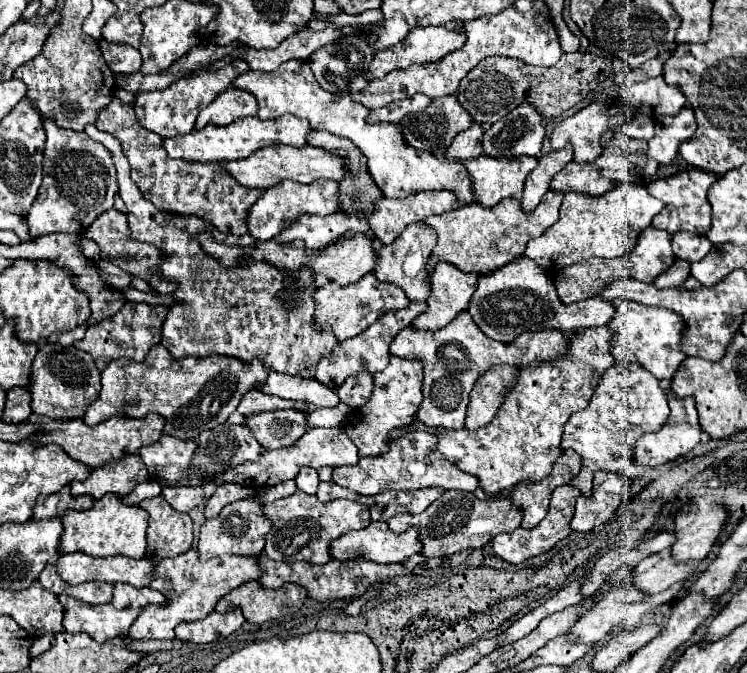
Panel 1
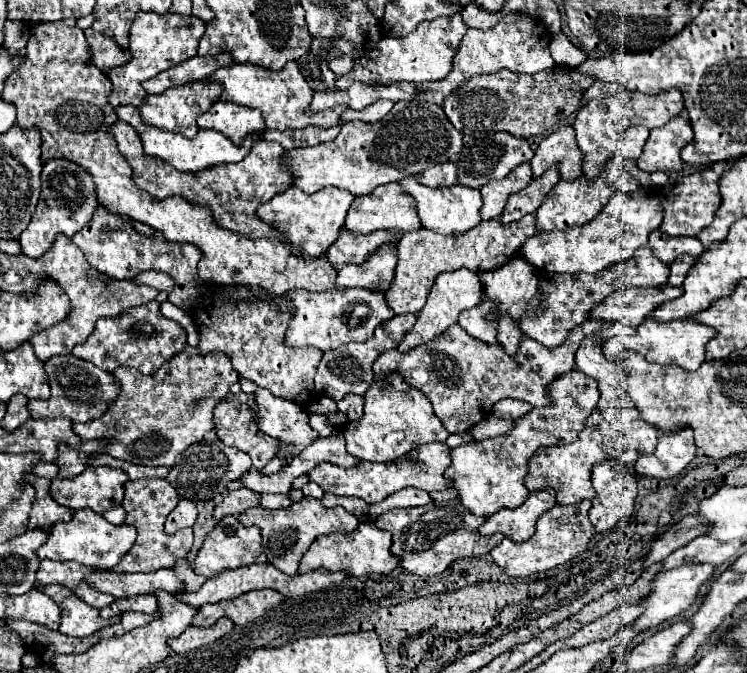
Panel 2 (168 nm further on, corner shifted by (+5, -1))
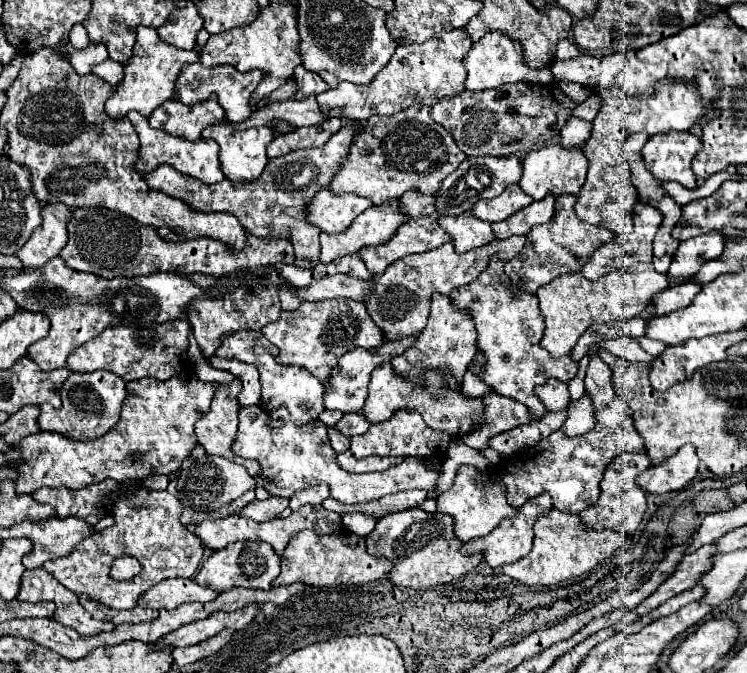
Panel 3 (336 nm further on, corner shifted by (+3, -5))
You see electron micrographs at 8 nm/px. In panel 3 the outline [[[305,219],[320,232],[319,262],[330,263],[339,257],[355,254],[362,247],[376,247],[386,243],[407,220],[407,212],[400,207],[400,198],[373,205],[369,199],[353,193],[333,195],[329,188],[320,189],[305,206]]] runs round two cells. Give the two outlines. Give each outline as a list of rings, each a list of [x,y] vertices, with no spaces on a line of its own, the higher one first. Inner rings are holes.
[[[324,188],[311,197],[302,213],[319,232],[337,234],[346,231],[368,207],[373,204],[365,197],[353,193],[333,195],[329,188]]]
[[[400,198],[390,199],[389,201],[380,205],[373,205],[365,209],[352,221],[350,227],[346,231],[337,234],[329,234],[320,232],[319,236],[319,262],[330,263],[334,259],[339,257],[345,257],[345,255],[355,254],[362,247],[376,247],[381,243],[386,243],[393,236],[393,232],[397,231],[397,227],[400,227],[401,223],[407,220],[407,212],[404,212],[400,207]]]

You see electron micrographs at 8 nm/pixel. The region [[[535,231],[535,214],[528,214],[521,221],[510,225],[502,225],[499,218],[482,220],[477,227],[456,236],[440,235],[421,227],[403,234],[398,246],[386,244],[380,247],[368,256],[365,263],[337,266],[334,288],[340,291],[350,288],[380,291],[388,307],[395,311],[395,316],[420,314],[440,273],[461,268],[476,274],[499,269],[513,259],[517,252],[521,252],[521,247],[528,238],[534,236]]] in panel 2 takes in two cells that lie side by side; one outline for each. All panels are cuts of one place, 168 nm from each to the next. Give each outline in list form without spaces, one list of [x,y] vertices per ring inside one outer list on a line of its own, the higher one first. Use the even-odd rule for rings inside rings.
[[[528,214],[521,221],[510,225],[502,225],[499,218],[482,220],[477,227],[456,236],[440,235],[424,227],[407,232],[397,246],[398,260],[393,283],[383,291],[386,304],[395,311],[395,316],[420,314],[440,273],[461,268],[476,274],[499,269],[513,259],[517,252],[521,252],[521,247],[528,238],[534,236],[535,231],[535,214]]]
[[[386,244],[370,254],[365,263],[337,266],[334,288],[340,291],[350,288],[386,291],[393,283],[397,260],[397,246]]]

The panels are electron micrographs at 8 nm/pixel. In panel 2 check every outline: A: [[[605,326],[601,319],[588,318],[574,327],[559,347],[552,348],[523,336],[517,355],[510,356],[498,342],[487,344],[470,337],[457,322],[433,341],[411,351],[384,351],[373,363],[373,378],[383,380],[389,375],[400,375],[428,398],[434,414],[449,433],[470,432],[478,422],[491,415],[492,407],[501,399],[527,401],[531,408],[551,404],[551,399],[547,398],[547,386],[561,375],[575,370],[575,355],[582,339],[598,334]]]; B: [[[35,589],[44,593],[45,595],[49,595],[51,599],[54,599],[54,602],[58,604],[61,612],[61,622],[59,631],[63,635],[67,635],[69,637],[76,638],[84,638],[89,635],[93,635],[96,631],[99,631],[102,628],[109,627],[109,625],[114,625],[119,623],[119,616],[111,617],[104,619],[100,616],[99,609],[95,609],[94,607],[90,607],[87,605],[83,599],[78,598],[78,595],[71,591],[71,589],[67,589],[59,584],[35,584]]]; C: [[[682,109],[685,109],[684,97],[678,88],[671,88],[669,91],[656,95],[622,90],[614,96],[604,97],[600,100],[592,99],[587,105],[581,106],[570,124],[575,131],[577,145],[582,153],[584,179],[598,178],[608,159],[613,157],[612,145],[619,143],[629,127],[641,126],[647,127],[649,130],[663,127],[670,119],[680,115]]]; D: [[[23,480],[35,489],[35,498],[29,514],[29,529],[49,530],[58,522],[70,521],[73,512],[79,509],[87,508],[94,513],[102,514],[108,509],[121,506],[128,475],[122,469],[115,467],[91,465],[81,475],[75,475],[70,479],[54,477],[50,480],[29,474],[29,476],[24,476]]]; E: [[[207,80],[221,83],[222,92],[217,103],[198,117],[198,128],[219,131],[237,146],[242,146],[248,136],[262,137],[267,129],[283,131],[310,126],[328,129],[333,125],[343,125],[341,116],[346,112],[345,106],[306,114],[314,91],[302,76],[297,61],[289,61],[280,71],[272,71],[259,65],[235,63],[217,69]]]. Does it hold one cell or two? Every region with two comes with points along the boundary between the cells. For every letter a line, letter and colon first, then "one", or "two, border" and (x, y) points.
A: one
B: one
C: one
D: two, border (51, 480), (49, 494), (72, 512)
E: two, border (218, 100), (227, 100), (258, 110), (267, 128)

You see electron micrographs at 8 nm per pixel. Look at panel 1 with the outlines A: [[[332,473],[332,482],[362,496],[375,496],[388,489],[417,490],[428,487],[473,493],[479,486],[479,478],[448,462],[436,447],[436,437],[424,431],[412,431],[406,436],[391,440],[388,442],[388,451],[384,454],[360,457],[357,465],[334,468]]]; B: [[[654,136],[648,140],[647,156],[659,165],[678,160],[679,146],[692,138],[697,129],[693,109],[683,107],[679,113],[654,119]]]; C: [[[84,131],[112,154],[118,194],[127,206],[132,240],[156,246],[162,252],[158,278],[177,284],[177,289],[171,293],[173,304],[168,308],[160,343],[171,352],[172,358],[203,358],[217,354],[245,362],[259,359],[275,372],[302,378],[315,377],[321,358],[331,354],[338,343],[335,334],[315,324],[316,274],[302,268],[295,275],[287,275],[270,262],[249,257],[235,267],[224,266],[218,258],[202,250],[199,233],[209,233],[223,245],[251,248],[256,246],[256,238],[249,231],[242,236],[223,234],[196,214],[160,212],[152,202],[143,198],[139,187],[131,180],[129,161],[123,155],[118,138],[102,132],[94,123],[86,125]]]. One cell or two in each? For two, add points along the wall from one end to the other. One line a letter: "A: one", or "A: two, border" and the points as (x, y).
A: one
B: one
C: one

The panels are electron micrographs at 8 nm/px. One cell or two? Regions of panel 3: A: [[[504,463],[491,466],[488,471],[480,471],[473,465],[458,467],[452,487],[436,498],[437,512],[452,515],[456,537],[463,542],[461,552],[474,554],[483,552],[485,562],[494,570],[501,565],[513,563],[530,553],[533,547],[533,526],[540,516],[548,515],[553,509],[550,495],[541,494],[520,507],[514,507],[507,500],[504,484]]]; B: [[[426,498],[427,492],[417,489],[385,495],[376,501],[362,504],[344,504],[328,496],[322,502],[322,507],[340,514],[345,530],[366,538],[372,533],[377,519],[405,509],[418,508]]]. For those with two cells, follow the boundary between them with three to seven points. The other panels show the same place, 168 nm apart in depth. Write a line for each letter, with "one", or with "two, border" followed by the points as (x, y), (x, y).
A: two, border (519, 507), (515, 515), (501, 521), (486, 534), (470, 538), (463, 543)
B: two, border (341, 516), (350, 512), (363, 512), (376, 520)

